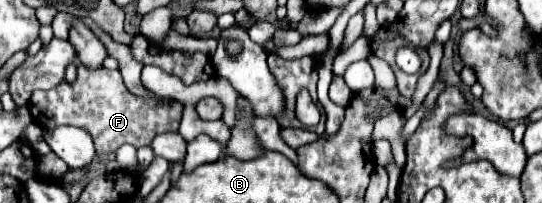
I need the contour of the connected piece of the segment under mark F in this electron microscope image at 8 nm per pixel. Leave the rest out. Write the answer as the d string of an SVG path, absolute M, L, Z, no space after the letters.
M77 63L77 79L73 83L65 81L65 83L53 87L49 91L35 91L31 101L29 101L29 111L31 111L33 123L37 123L41 129L47 129L47 131L51 129L51 123L55 123L55 127L59 127L59 125L73 125L73 127L85 129L93 137L97 155L111 155L125 143L129 143L129 145L139 149L139 147L149 145L155 135L178 131L183 106L176 100L167 103L143 101L143 97L135 97L133 93L127 91L127 87L123 85L119 69L115 69L115 71L105 69L105 67L87 69L87 67L83 67L83 63Z

